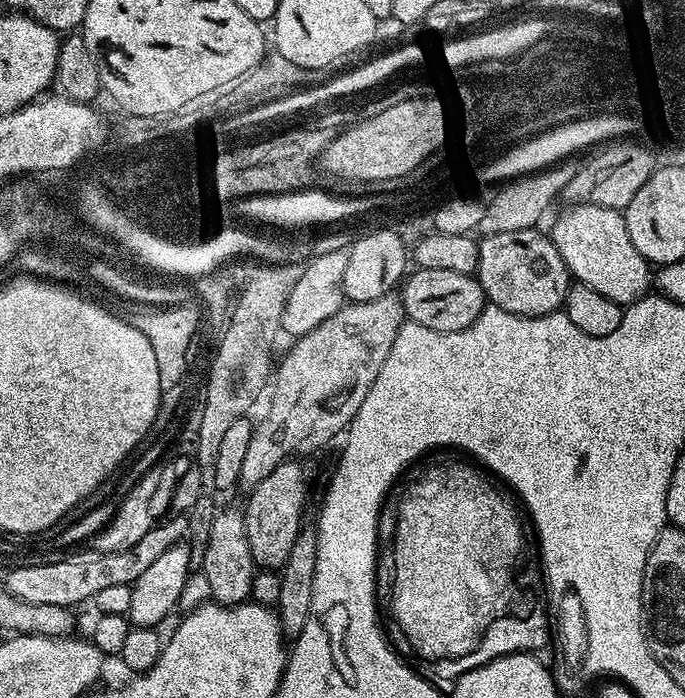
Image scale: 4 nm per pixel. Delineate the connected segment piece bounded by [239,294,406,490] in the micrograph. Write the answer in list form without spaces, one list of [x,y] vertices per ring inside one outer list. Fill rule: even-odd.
[[[389,294],[382,298],[374,298],[374,302],[345,303],[331,318],[326,318],[322,326],[314,326],[310,334],[299,337],[296,344],[284,356],[284,361],[274,372],[274,383],[271,385],[272,401],[268,404],[268,416],[264,416],[253,427],[250,446],[246,449],[246,459],[242,461],[242,474],[239,487],[250,490],[274,470],[274,466],[284,463],[289,458],[301,458],[307,452],[316,452],[324,448],[336,435],[351,424],[358,414],[358,406],[366,402],[366,394],[374,386],[374,378],[378,378],[378,370],[382,370],[382,362],[386,362],[386,354],[390,354],[390,346],[394,346],[394,338],[398,336],[400,325],[405,323],[404,308],[400,305],[399,295]]]

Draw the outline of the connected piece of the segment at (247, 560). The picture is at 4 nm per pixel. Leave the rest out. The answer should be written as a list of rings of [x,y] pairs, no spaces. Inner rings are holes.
[[[221,507],[206,529],[206,535],[208,537],[204,540],[202,570],[210,590],[211,596],[209,597],[215,603],[228,607],[245,603],[251,597],[256,565],[250,554],[250,542],[246,538],[246,522],[243,511],[239,507]]]

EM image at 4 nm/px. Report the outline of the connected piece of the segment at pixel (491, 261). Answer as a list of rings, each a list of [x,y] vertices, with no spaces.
[[[536,228],[506,230],[506,234],[483,237],[479,246],[480,257],[474,275],[491,307],[519,316],[545,316],[563,309],[570,273],[545,233],[543,236]]]

